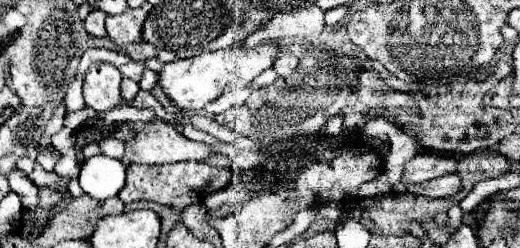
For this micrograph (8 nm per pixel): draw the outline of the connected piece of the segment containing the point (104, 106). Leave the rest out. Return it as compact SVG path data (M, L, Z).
M95 63L85 75L83 97L85 105L97 113L105 113L119 105L121 101L121 73L109 63Z

